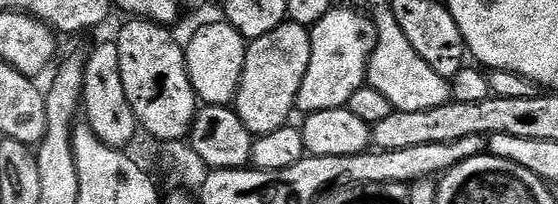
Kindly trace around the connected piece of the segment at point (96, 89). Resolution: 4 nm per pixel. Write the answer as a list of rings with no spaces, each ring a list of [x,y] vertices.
[[[117,41],[102,42],[90,54],[90,59],[84,62],[86,71],[84,72],[84,88],[82,89],[82,105],[84,118],[86,114],[86,122],[89,133],[96,135],[104,144],[115,148],[126,148],[126,145],[134,138],[134,133],[139,133],[140,127],[136,116],[132,112],[132,108],[128,104],[128,96],[124,92],[124,84],[120,80],[120,52],[118,51]]]

